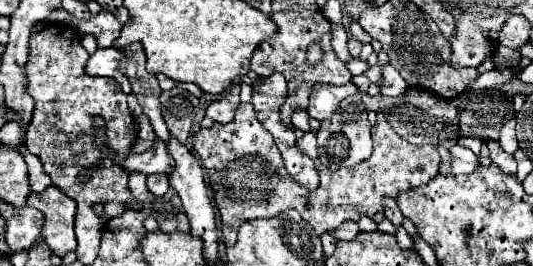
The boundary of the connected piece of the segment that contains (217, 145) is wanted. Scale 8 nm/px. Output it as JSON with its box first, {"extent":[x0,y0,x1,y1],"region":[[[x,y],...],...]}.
{"extent":[194,103,440,247],"region":[[[240,103],[236,117],[228,125],[216,123],[210,129],[200,129],[194,137],[194,149],[202,159],[202,167],[208,171],[208,179],[214,191],[214,201],[222,219],[222,241],[226,247],[234,247],[236,235],[242,223],[260,217],[274,217],[284,211],[298,211],[318,235],[334,231],[342,221],[358,221],[360,215],[374,217],[384,209],[382,201],[396,199],[402,191],[426,185],[439,173],[440,153],[436,145],[410,145],[390,125],[386,113],[378,113],[376,125],[372,125],[374,153],[350,169],[330,171],[318,165],[320,185],[318,189],[302,189],[282,165],[282,155],[274,145],[268,129],[256,119],[252,103]]]}

